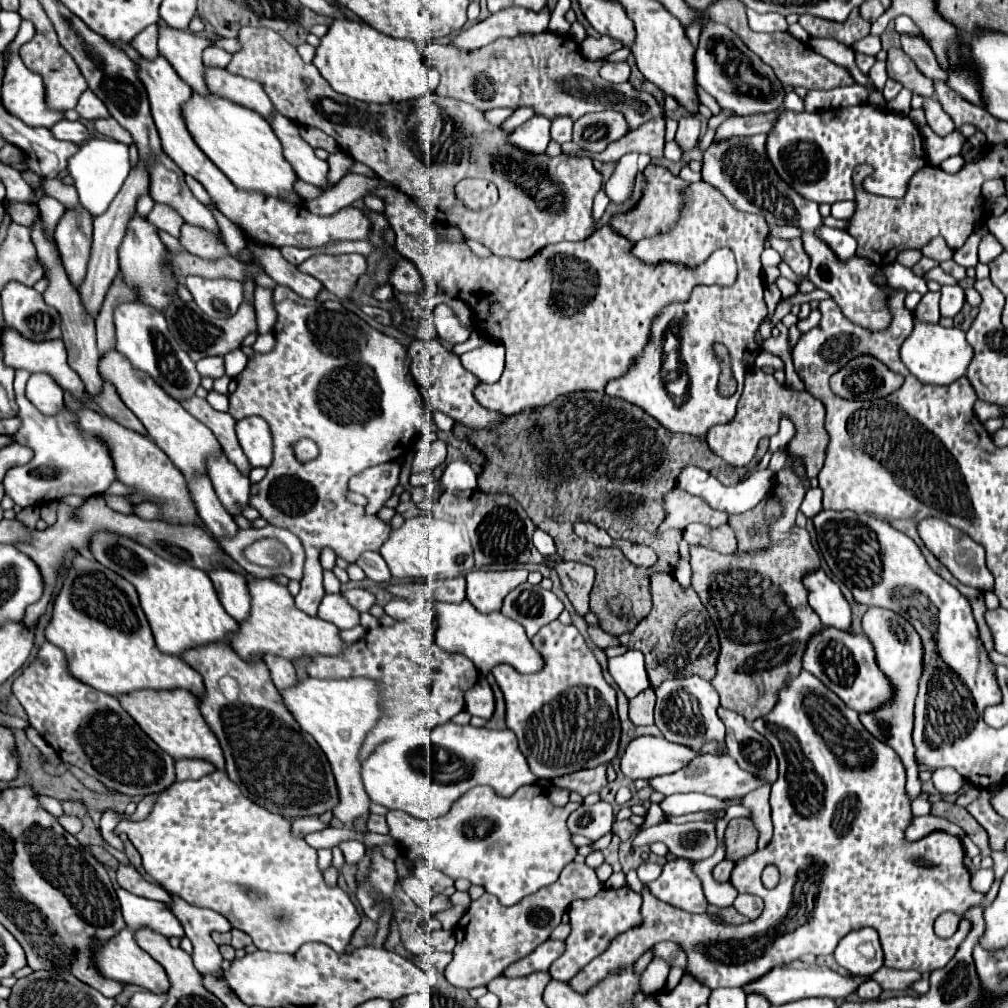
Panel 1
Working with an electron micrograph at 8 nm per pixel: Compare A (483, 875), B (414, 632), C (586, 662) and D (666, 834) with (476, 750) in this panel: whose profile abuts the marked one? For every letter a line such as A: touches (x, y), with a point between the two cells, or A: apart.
A: touches (426, 818)
B: touches (375, 747)
C: touches (522, 753)
D: apart

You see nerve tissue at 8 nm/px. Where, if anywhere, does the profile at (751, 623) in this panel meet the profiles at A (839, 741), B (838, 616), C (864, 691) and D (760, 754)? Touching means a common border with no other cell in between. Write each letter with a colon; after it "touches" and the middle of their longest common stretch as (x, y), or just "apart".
A: touches (778, 696)
B: touches (807, 596)
C: touches (807, 646)
D: touches (736, 713)

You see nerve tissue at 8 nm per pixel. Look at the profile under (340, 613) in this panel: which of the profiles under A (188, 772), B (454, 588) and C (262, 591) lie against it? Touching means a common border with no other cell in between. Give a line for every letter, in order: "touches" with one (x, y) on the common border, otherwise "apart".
A: apart
B: apart
C: touches (330, 621)

